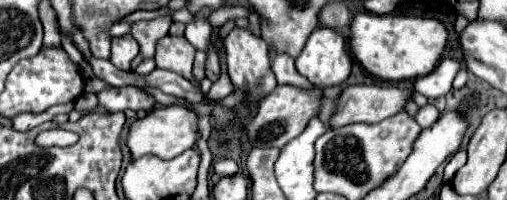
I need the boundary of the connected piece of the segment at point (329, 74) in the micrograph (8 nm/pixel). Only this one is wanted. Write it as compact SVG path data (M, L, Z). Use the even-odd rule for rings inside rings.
M317 28L309 34L305 48L295 58L295 68L313 86L341 86L351 74L347 42L331 28Z

